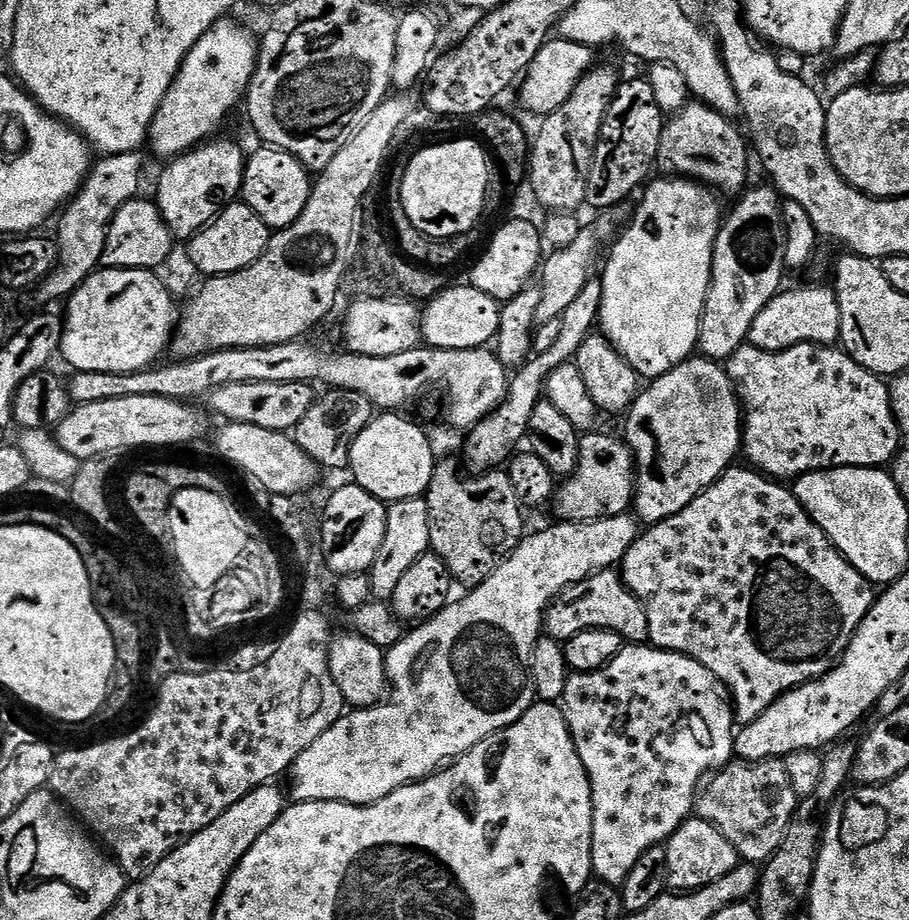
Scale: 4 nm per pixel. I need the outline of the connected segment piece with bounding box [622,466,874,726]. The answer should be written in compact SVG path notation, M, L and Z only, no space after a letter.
M743 467L728 468L709 488L704 489L702 495L694 498L690 506L644 530L648 532L641 531L622 561L624 584L639 598L646 610L648 640L652 647L664 648L668 652L680 652L683 656L694 658L702 666L706 666L706 670L710 670L725 689L728 687L732 691L730 704L734 709L735 723L740 726L757 720L785 692L818 680L836 667L874 603L873 585L829 542L828 535L808 516L808 511L801 506L796 495L783 483L751 467Z

